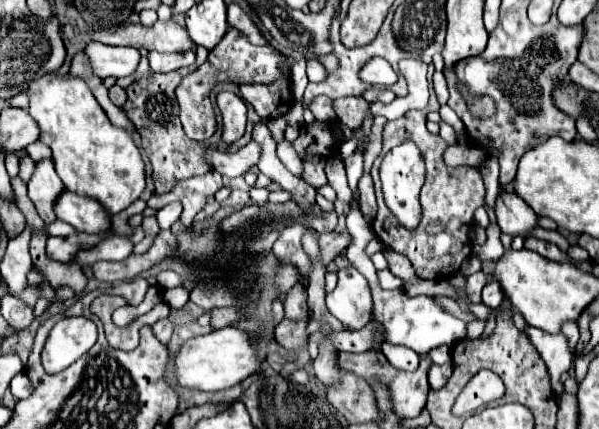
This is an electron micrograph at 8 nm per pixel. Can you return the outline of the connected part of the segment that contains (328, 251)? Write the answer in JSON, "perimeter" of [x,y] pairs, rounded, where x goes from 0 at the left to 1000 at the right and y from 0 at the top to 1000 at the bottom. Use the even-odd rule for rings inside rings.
{"perimeter":[[[583,538],[576,543],[549,543],[549,548],[533,548],[533,571],[536,571],[536,604],[539,613],[556,608],[573,580],[579,580],[586,571],[589,552],[583,548]]]}

